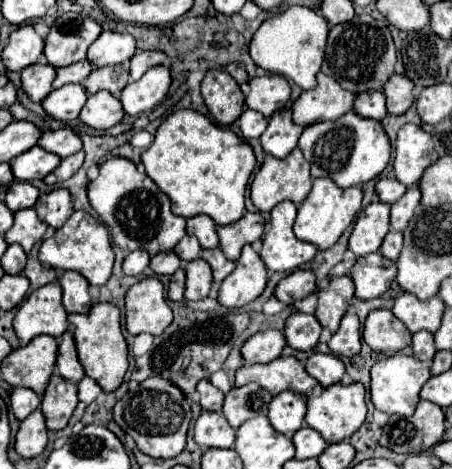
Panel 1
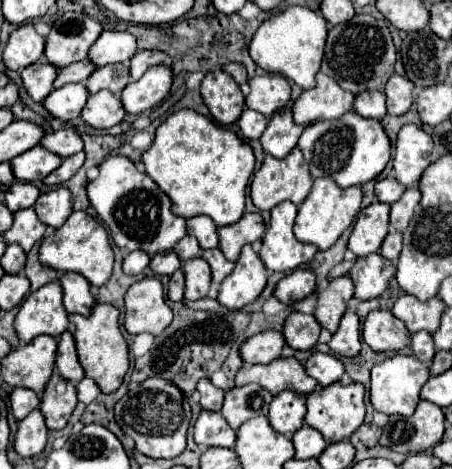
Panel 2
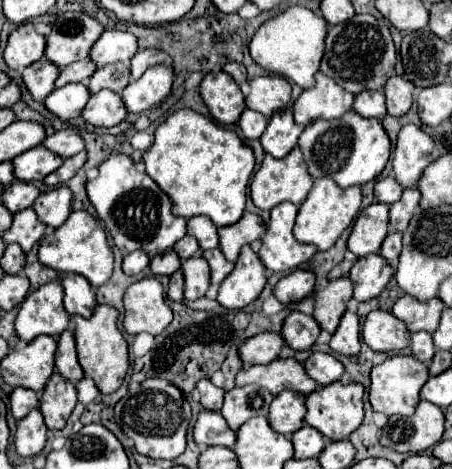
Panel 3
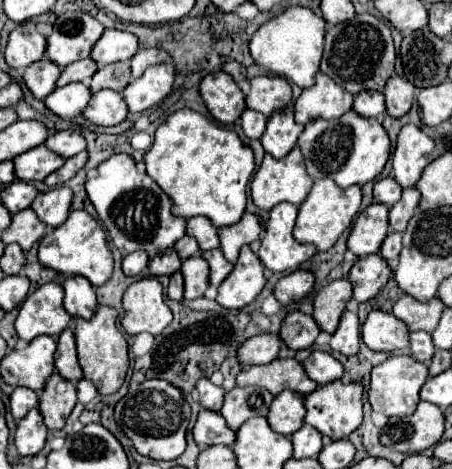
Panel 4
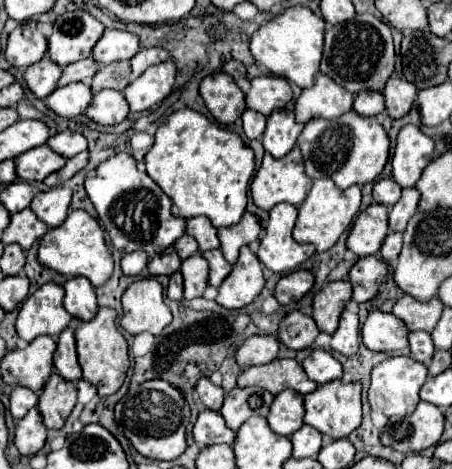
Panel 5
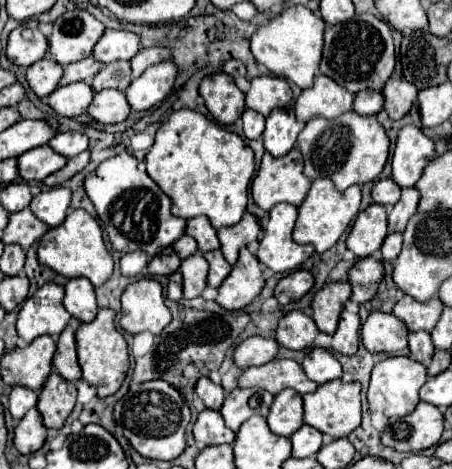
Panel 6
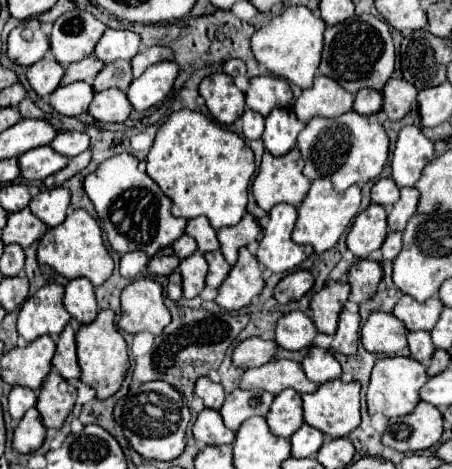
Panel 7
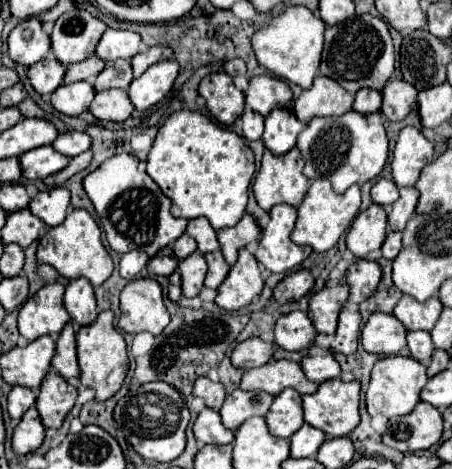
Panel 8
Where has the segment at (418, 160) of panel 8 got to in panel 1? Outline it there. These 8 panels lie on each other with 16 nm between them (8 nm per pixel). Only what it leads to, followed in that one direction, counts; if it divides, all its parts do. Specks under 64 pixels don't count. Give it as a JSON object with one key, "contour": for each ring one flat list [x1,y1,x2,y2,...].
{"contour":[[404,124,396,140,394,176,406,186,414,186,432,164,432,154,432,136,416,124]]}

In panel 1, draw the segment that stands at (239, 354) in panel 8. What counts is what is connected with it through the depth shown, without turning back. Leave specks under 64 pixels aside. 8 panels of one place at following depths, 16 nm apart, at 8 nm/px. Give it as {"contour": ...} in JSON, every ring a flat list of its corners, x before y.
{"contour":[[264,330,250,336,242,346,242,356,248,364,272,362,282,354,286,346,286,336,280,330]]}

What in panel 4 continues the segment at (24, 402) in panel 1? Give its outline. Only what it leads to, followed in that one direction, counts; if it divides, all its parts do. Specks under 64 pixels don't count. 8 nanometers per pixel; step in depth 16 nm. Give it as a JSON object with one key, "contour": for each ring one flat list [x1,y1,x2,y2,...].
{"contour":[[14,388,10,394,10,410,16,420,24,418,32,408,38,406,38,394,30,388]]}

